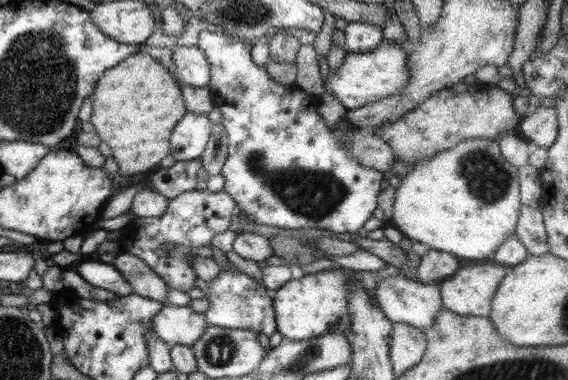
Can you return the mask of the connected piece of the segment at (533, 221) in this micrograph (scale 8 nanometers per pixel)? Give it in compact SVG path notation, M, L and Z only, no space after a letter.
M522 204L515 234L527 248L529 256L539 257L550 252L548 233L540 208L533 209Z

